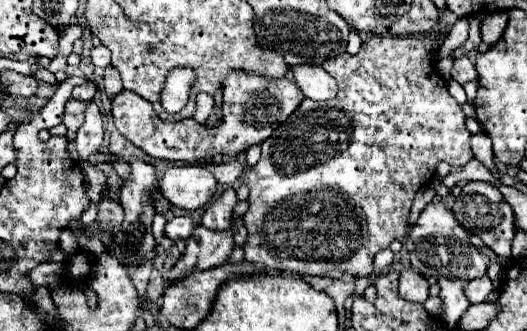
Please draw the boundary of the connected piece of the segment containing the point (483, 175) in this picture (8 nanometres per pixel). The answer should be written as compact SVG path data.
M471 159L465 167L461 167L461 169L455 173L455 179L457 179L457 181L461 181L461 179L465 179L465 181L485 181L485 183L497 185L493 173L491 173L481 161L477 161L477 159Z

